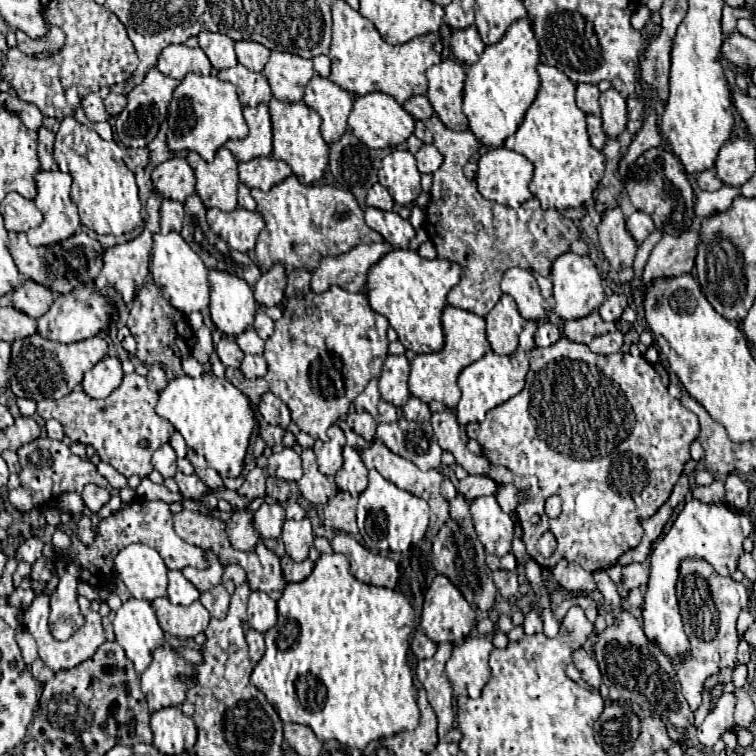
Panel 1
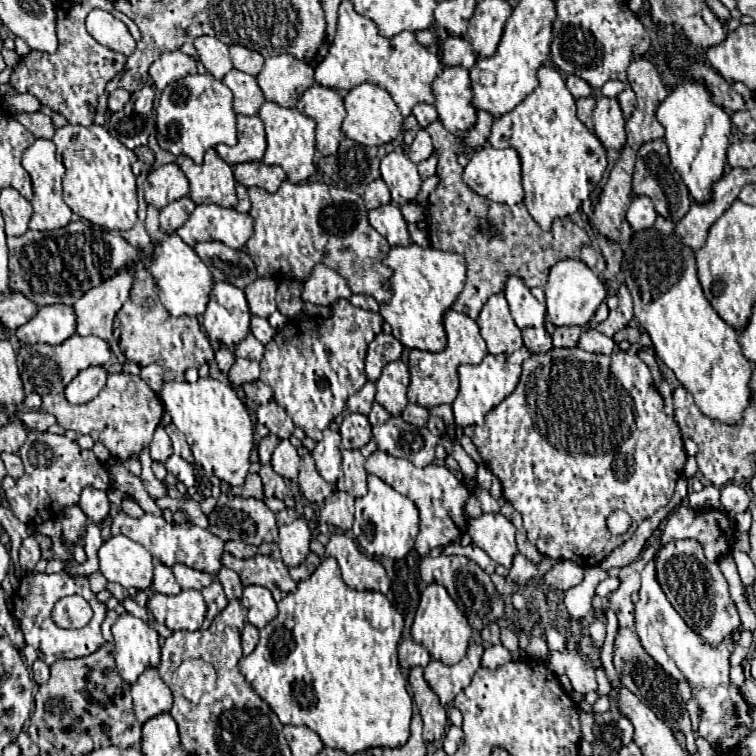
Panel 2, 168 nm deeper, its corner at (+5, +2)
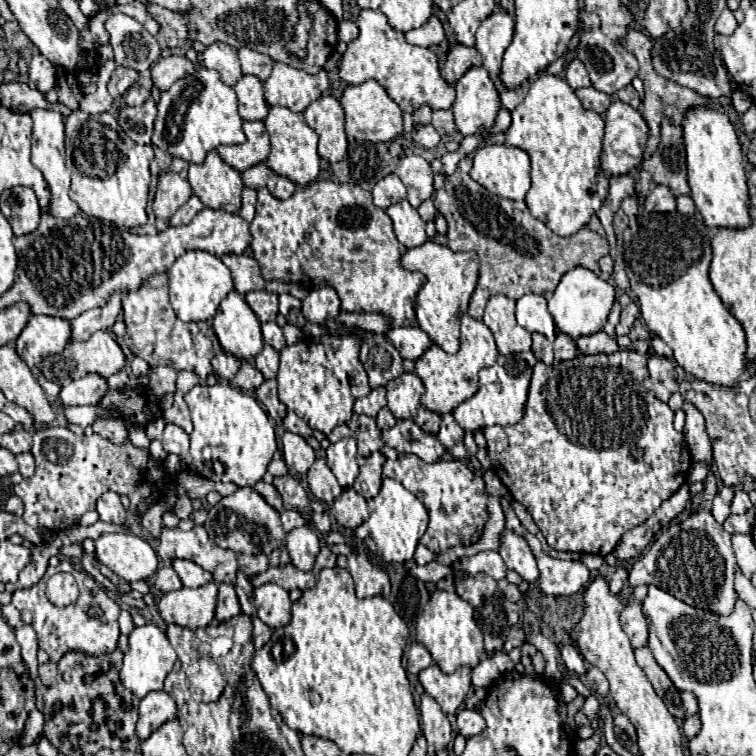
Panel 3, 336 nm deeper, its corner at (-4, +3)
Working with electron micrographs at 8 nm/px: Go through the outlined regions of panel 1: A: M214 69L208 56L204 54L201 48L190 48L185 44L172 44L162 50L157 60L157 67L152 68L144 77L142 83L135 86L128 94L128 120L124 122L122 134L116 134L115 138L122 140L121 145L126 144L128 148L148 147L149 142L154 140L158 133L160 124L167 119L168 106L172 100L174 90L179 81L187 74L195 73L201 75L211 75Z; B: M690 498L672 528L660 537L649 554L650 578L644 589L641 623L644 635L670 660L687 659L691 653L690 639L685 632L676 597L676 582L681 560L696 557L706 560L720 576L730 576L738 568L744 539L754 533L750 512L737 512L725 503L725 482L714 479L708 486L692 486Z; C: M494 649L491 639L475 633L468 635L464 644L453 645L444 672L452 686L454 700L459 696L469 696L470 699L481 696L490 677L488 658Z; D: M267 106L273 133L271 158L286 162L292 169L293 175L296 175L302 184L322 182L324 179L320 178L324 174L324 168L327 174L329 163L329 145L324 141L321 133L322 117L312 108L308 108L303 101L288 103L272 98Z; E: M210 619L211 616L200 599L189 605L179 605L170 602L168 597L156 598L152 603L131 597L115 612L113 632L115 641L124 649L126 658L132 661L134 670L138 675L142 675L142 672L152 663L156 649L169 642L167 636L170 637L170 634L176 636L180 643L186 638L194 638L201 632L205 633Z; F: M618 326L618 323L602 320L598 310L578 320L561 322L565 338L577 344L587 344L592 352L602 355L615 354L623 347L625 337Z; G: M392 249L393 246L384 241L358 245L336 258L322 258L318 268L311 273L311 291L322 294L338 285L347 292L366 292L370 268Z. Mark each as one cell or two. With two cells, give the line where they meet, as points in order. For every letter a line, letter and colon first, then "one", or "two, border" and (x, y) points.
A: two, border (156, 67), (165, 75), (179, 80)
B: two, border (691, 497), (705, 503), (724, 503)
C: one
D: one
E: two, border (151, 603), (159, 627), (166, 636)
F: two, border (617, 327), (611, 332), (596, 335), (587, 345)
G: one

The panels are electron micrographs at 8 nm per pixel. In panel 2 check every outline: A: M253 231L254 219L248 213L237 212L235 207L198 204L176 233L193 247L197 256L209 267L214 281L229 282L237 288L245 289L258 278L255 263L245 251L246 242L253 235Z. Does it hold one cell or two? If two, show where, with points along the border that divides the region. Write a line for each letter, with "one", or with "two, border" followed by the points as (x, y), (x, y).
A: two, border (191, 245), (194, 242), (213, 239), (222, 241), (234, 249), (244, 249)

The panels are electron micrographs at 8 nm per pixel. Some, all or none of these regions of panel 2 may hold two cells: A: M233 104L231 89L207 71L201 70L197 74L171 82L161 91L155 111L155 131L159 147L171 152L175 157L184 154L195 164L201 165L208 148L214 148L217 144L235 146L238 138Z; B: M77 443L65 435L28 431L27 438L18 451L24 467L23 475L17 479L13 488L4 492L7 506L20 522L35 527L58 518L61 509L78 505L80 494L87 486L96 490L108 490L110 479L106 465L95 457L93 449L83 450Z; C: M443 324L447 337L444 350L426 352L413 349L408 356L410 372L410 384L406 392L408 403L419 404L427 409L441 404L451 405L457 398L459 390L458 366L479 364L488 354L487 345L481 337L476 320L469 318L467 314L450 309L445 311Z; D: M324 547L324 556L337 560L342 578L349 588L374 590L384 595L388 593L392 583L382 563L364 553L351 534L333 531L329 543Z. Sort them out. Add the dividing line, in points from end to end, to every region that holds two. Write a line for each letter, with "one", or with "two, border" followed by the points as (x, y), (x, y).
A: one
B: one
C: one
D: one

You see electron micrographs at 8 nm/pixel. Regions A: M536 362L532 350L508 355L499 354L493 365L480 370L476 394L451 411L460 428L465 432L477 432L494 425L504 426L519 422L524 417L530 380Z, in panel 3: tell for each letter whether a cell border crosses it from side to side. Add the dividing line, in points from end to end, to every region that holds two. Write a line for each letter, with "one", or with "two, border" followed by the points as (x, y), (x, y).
A: one

